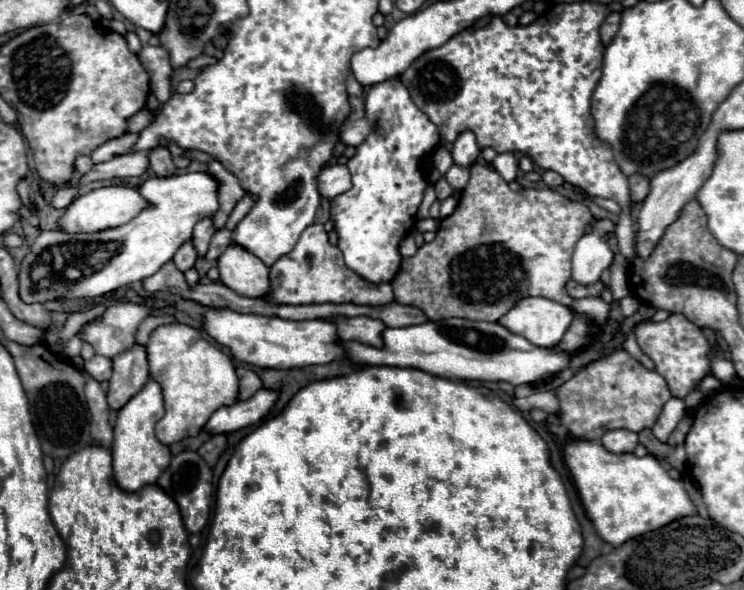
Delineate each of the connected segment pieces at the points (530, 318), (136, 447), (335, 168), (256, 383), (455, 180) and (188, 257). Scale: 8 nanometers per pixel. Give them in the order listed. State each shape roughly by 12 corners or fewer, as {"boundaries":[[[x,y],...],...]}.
{"boundaries":[[[544,297],[518,301],[498,323],[532,345],[554,347],[574,321]],[[146,385],[118,411],[114,479],[156,483],[170,449],[156,439],[162,387]],[[328,165],[318,177],[320,195],[334,199],[352,185],[346,165]],[[236,367],[240,399],[250,399],[262,379],[248,367]],[[452,165],[444,177],[454,191],[468,183],[468,169]],[[184,243],[176,255],[174,265],[188,271],[196,263],[196,251],[192,243]]]}

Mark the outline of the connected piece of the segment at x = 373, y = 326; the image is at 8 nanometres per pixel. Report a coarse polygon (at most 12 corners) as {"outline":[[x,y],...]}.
{"outline":[[336,317],[338,337],[382,347],[386,325],[370,317]]}

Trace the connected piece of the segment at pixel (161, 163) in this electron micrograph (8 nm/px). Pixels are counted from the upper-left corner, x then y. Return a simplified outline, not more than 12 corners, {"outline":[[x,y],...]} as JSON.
{"outline":[[162,145],[150,151],[150,167],[160,177],[176,171],[170,151]]}

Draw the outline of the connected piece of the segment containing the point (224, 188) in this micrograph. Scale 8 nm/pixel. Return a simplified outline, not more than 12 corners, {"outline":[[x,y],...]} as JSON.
{"outline":[[220,161],[208,171],[220,183],[220,211],[214,215],[214,229],[222,229],[234,205],[246,195],[238,179]]}

